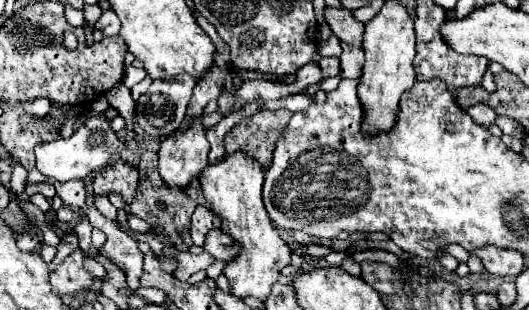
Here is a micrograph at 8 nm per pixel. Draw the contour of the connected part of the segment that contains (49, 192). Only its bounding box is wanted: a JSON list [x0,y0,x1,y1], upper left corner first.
[19,184,55,202]

